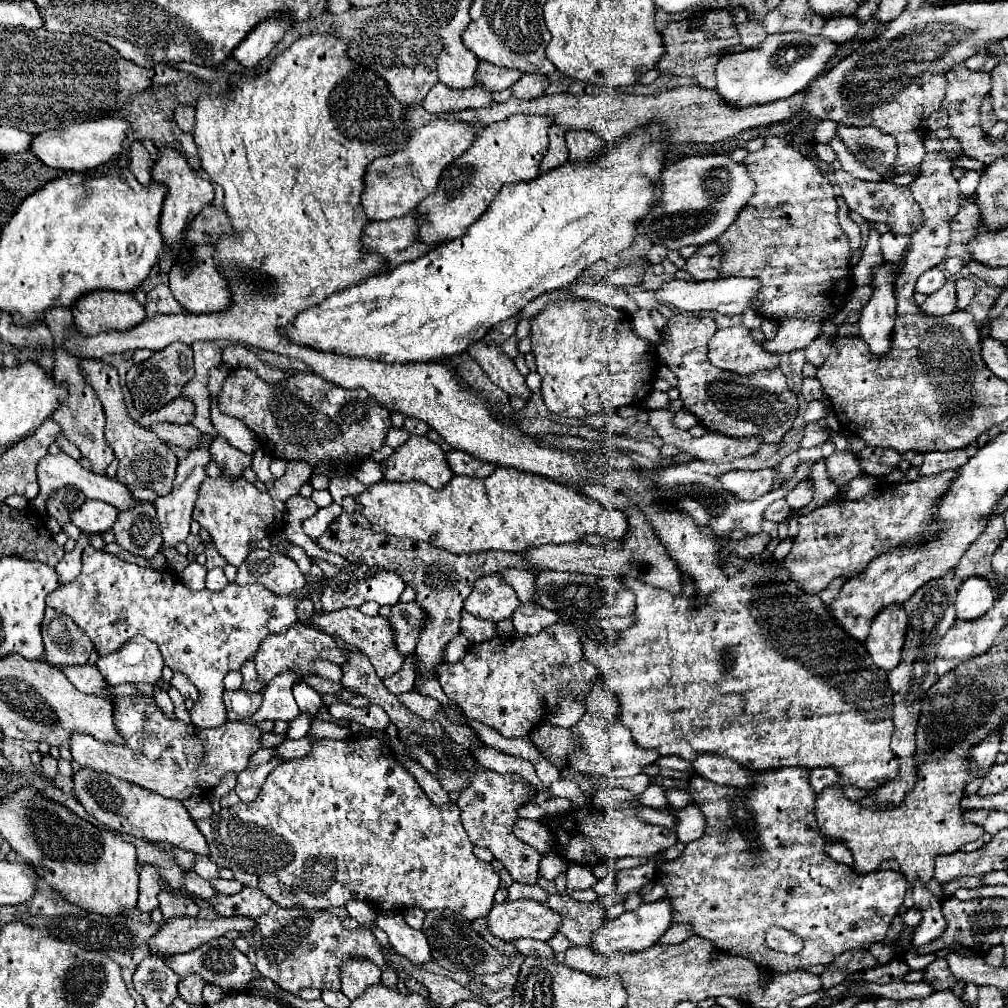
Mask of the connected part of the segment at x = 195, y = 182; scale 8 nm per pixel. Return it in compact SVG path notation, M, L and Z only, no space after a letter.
M160 147L158 149L158 161L152 165L152 179L158 183L164 183L168 187L168 195L162 207L162 217L160 217L160 231L164 237L164 243L174 249L178 257L188 253L188 245L184 243L184 229L186 225L214 199L214 187L210 181L198 177L198 171L190 167L188 159L180 151L170 151L170 147Z

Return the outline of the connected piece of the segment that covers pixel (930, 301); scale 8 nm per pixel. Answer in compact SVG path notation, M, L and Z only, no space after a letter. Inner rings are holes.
M946 281L944 287L932 293L920 307L926 315L948 315L956 311L956 283Z

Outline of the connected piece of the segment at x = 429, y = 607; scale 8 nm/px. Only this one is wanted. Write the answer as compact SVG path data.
M346 497L342 509L344 511L340 519L336 519L328 527L328 531L320 539L316 539L316 543L322 549L338 553L348 561L362 561L366 565L378 565L388 571L396 571L404 579L404 583L416 591L416 601L428 613L426 627L422 629L418 647L414 651L418 657L418 671L422 677L438 675L438 663L444 663L444 651L448 641L460 633L458 623L460 623L462 601L470 595L476 579L484 575L500 573L506 567L518 567L518 569L528 569L532 573L538 573L538 569L530 567L518 553L480 551L470 555L456 555L424 541L400 539L390 533L376 533L372 531L370 521L360 513L360 505L354 501L354 497Z

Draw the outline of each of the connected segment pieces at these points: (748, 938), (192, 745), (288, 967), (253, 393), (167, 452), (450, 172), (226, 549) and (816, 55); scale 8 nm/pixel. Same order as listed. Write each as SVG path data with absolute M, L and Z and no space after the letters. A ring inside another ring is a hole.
M786 767L784 771L754 771L754 787L722 787L718 783L710 783L708 779L702 779L700 775L692 775L690 779L690 789L688 789L690 797L694 799L694 803L698 803L698 807L702 809L702 813L706 815L706 833L702 839L688 843L684 853L670 863L664 863L660 867L660 873L656 875L656 879L666 887L668 897L674 899L674 921L676 923L692 923L694 925L694 933L710 939L720 951L728 951L732 955L740 955L740 957L748 957L752 959L758 967L772 971L772 973L790 973L796 969L804 969L810 965L828 965L834 961L836 955L848 951L848 949L866 949L870 943L882 943L884 935L892 923L892 919L898 915L898 909L904 903L904 893L906 893L906 881L902 879L902 875L898 871L874 871L870 875L854 875L854 869L842 863L832 861L828 855L824 855L824 839L822 835L818 835L818 825L814 823L814 799L816 799L816 791L810 787L810 779L808 779L808 771L802 771L802 767ZM768 927L784 927L790 933L796 933L798 937L802 937L804 941L804 949L800 955L788 957L788 955L780 955L774 953L772 949L768 949L764 937Z
M128 695L128 697L116 697L114 699L114 725L118 727L118 733L126 739L124 745L118 743L98 743L92 735L70 735L70 751L72 757L82 767L92 767L96 771L112 773L124 781L138 783L140 787L146 787L150 791L156 791L164 797L174 799L190 799L196 793L212 791L226 773L240 773L250 765L250 757L262 747L260 737L262 731L256 725L250 723L226 723L218 729L198 729L192 723L184 723L180 719L168 719L162 709L156 705L156 701L148 695Z
M242 889L236 895L216 895L210 899L212 907L218 915L244 915L258 923L258 931L252 933L256 951L256 969L272 979L278 987L290 993L298 993L304 987L314 987L320 991L340 989L340 973L338 965L348 957L378 959L378 967L384 969L386 961L380 955L380 943L376 937L360 927L358 931L348 931L342 927L340 917L326 911L310 911L310 909L282 909L272 903L260 889Z
M240 367L230 371L218 395L218 409L224 415L240 419L256 435L258 443L270 457L278 457L286 461L304 459L312 467L326 459L358 465L362 459L370 457L372 451L384 445L386 431L392 427L390 411L386 411L384 405L376 403L364 389L350 391L350 389L332 385L312 371L284 371L284 373L286 373L286 379L278 383L268 383L256 371Z
M82 359L80 367L82 367L82 375L84 375L86 383L98 395L104 415L106 415L106 439L118 459L116 479L124 485L152 489L158 497L168 495L168 491L172 489L172 481L176 477L176 467L178 467L176 453L164 441L160 441L150 429L138 427L138 423L128 415L122 387L120 387L118 369L114 365L108 365L108 363L102 363L96 359Z
M510 115L504 121L484 127L472 147L460 155L440 177L438 189L430 193L416 209L422 213L426 223L420 225L420 239L424 243L442 243L462 237L470 223L486 213L500 187L516 181L530 181L540 175L540 161L548 147L548 129L554 119L548 115Z
M224 475L212 479L206 477L200 485L196 507L192 517L210 533L218 553L234 567L238 567L248 555L248 543L260 541L282 527L284 503L272 499L268 493L258 491L244 477L238 483L230 483Z
M798 31L768 35L756 49L728 53L720 57L716 65L716 81L718 81L716 89L726 103L738 107L788 99L794 93L802 91L826 69L826 63L832 59L838 47L840 47L838 43L822 35L802 35Z

